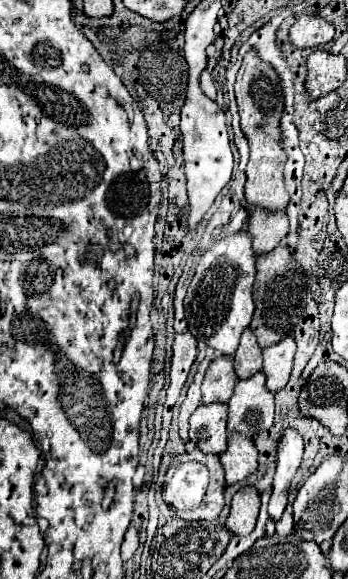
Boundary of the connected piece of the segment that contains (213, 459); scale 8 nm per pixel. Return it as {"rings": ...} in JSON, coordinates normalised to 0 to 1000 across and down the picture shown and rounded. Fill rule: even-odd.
{"rings":[[[560,775],[555,782],[514,786],[509,796],[514,800],[526,800],[526,796],[572,796],[601,810],[601,841],[595,841],[595,851],[583,858],[578,876],[560,879],[560,883],[509,883],[509,889],[537,896],[537,900],[578,900],[578,896],[612,900],[635,886],[635,879],[647,872],[647,865],[641,865],[647,827],[641,827],[641,807],[629,800],[629,789],[624,786],[589,786],[589,782]]]}

